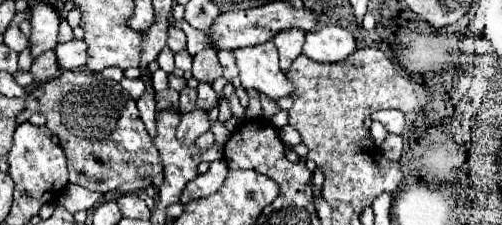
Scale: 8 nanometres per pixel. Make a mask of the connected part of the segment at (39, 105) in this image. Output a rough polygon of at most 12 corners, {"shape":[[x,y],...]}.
{"shape":[[62,72],[26,96],[94,192],[162,172],[136,100],[114,80]]}

